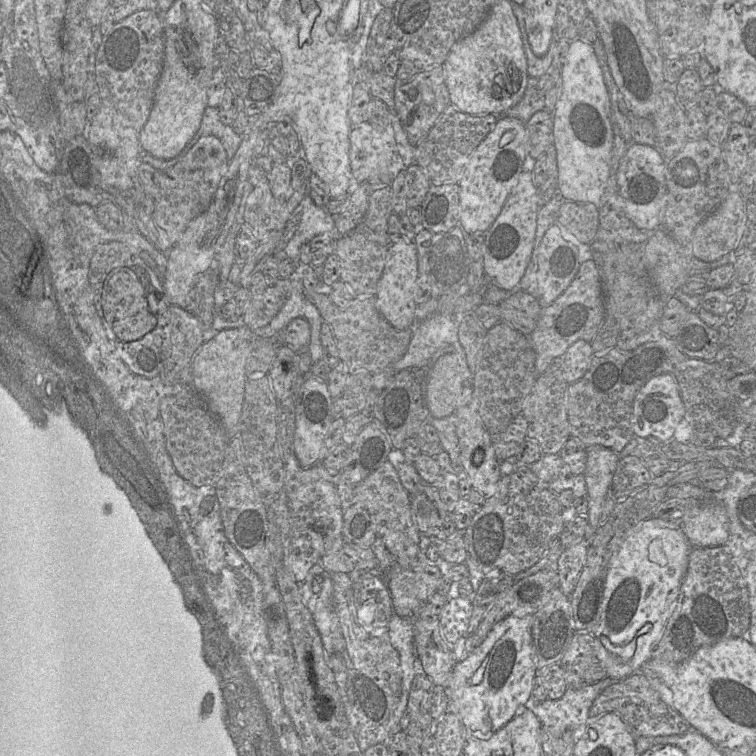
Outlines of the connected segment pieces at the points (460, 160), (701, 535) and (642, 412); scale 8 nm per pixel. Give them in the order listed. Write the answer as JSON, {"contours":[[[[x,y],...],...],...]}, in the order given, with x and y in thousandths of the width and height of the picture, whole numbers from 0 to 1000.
{"contours":[[[[594,138],[581,157],[577,160],[566,179],[552,192],[550,214],[556,218],[565,230],[570,243],[582,245],[587,242],[607,242],[615,220],[634,190],[652,172],[659,156],[663,152],[622,152],[612,149]]],[[[937,664],[918,672],[899,698],[915,724],[955,722],[964,712],[960,675],[950,664]]],[[[878,493],[862,499],[843,519],[837,532],[835,566],[839,577],[865,577],[874,585],[881,585],[890,579],[896,563],[905,553],[906,537],[896,504],[889,495]]]]}

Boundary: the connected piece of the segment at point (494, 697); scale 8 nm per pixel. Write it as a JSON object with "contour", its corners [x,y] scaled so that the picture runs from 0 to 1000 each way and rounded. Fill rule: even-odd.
{"contour":[[[705,813],[671,815],[648,833],[627,864],[602,880],[590,910],[597,933],[591,934],[591,942],[603,944],[622,968],[653,971],[702,923],[710,893],[704,824]]]}

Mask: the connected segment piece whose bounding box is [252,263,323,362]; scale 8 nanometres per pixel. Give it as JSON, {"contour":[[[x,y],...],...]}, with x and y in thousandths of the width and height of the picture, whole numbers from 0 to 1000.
{"contour":[[[398,348],[385,369],[385,384],[378,389],[378,398],[358,426],[345,434],[333,435],[340,446],[360,446],[369,442],[388,422],[398,419],[411,431],[411,448],[405,460],[414,479],[427,474],[425,456],[426,418],[419,406],[405,393],[398,370]]]}

